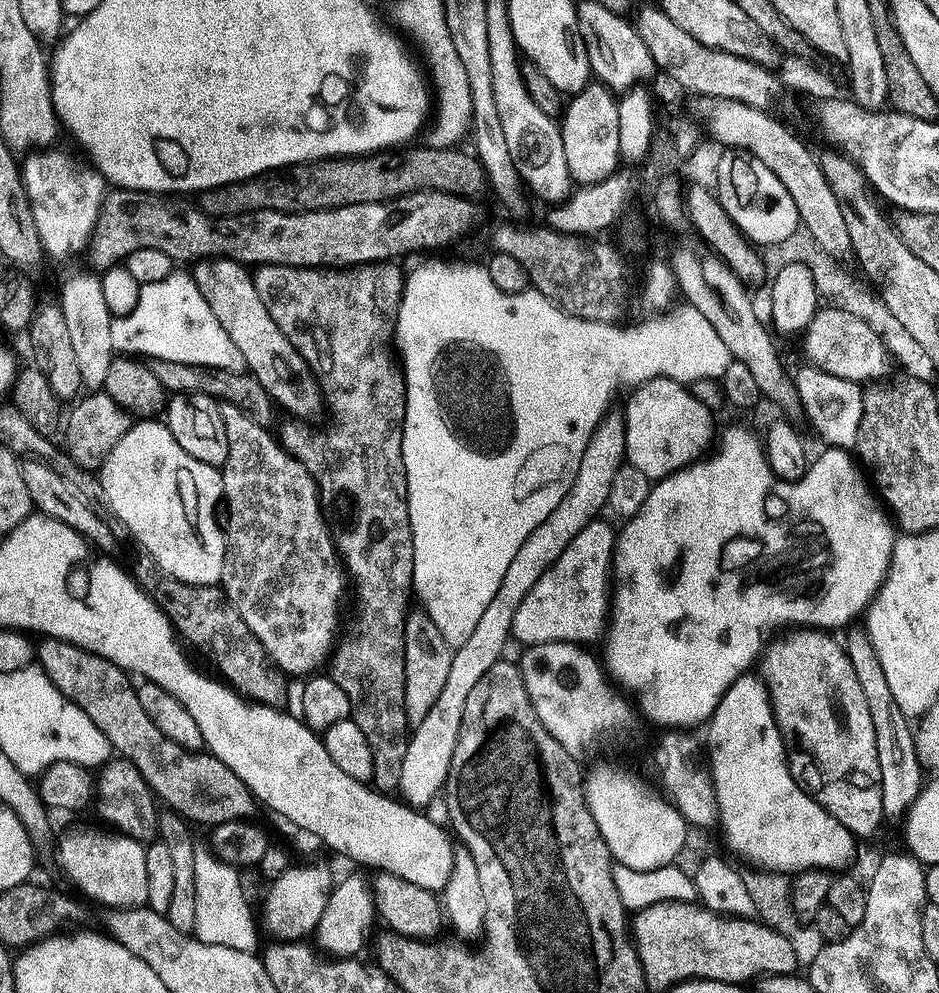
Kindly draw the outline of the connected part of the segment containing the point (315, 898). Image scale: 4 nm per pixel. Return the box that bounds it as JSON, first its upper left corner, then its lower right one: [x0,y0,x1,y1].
[264,864,334,942]

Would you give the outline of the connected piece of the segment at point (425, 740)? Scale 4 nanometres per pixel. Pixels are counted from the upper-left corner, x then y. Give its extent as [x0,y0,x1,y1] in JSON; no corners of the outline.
[399,410,627,810]

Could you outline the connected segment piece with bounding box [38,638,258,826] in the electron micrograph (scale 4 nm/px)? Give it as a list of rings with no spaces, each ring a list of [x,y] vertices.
[[[41,639],[38,644],[38,664],[54,682],[54,686],[63,696],[72,704],[76,704],[106,734],[106,738],[112,743],[112,751],[117,757],[131,760],[138,774],[148,783],[148,787],[161,801],[169,804],[171,811],[175,815],[183,818],[185,821],[196,824],[208,824],[215,826],[217,824],[230,824],[233,822],[244,822],[255,814],[258,809],[258,801],[253,796],[251,790],[214,755],[207,751],[188,751],[178,744],[172,742],[170,738],[158,730],[158,726],[150,720],[150,715],[139,704],[139,694],[137,685],[133,677],[127,672],[123,672],[114,662],[110,662],[101,656],[90,654],[73,644],[67,644],[61,640]]]

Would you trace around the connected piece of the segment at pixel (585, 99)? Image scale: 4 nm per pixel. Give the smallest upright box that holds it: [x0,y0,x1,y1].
[561,82,621,186]

